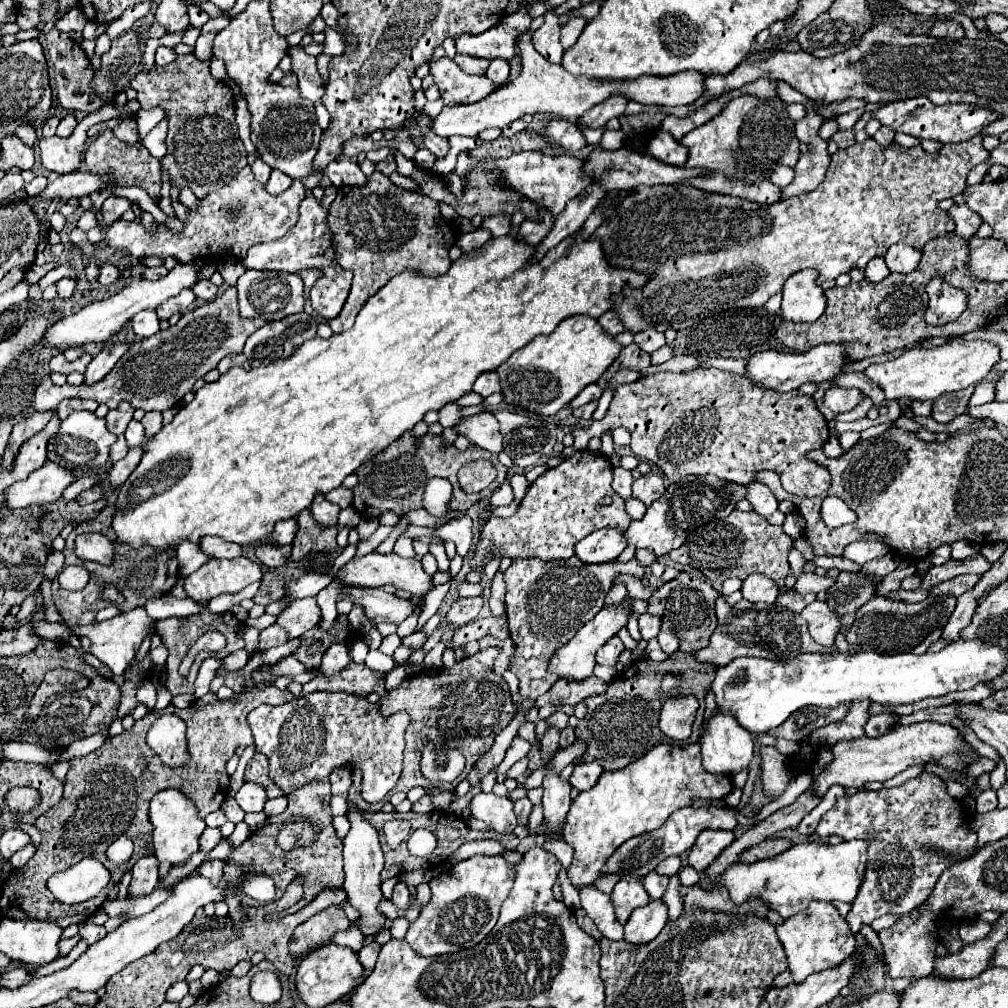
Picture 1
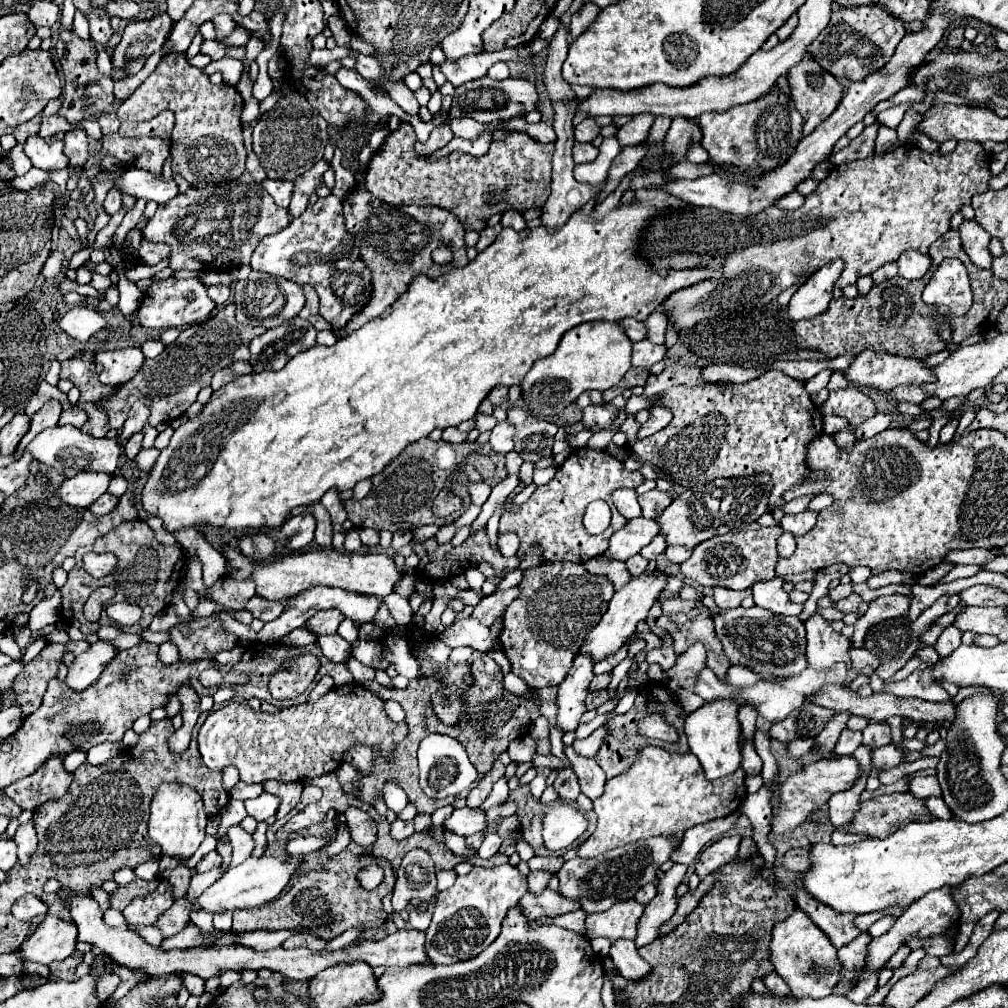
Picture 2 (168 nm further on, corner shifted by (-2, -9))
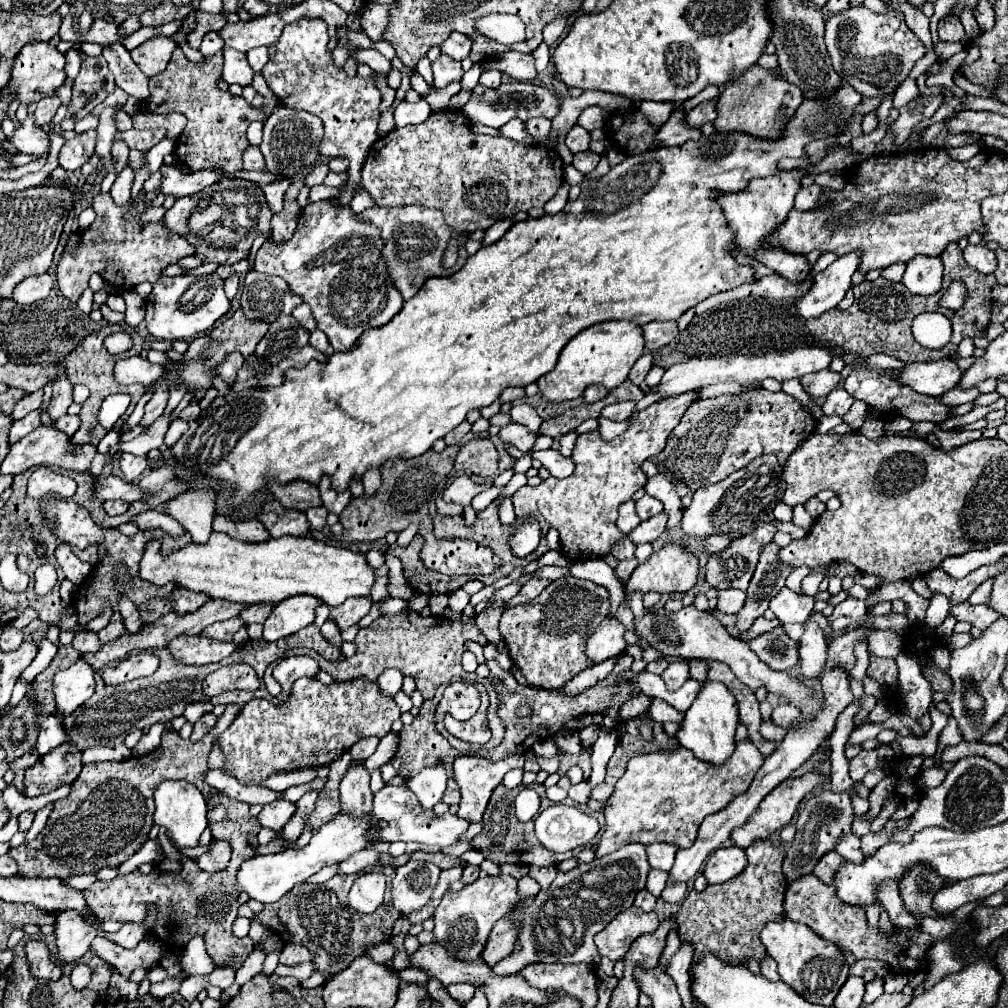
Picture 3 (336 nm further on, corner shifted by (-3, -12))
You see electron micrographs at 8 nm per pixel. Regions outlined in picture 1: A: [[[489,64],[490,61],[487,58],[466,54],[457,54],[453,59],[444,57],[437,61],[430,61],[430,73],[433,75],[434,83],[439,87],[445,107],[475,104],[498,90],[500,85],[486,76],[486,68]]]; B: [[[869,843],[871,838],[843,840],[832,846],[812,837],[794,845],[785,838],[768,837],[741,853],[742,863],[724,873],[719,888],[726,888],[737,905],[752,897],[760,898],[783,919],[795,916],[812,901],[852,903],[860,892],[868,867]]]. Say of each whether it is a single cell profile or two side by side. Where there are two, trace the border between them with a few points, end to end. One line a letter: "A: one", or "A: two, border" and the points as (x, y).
A: two, border (452, 59), (469, 74), (485, 74)
B: two, border (793, 844), (773, 857), (760, 859), (752, 863), (742, 863)

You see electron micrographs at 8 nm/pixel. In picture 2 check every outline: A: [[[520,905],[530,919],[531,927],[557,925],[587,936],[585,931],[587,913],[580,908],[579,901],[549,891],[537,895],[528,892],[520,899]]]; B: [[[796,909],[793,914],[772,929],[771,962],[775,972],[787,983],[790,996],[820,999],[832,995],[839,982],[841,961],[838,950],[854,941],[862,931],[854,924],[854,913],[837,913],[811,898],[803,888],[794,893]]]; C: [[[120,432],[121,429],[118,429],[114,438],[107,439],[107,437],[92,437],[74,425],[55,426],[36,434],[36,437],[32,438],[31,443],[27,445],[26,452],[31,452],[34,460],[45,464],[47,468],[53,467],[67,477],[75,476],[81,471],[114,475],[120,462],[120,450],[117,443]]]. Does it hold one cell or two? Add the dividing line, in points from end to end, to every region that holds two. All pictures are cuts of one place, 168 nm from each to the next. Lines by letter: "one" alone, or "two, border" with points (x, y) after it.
A: two, border (580, 908), (552, 917), (540, 916), (530, 920)
B: two, border (796, 908), (800, 908), (838, 949)
C: one

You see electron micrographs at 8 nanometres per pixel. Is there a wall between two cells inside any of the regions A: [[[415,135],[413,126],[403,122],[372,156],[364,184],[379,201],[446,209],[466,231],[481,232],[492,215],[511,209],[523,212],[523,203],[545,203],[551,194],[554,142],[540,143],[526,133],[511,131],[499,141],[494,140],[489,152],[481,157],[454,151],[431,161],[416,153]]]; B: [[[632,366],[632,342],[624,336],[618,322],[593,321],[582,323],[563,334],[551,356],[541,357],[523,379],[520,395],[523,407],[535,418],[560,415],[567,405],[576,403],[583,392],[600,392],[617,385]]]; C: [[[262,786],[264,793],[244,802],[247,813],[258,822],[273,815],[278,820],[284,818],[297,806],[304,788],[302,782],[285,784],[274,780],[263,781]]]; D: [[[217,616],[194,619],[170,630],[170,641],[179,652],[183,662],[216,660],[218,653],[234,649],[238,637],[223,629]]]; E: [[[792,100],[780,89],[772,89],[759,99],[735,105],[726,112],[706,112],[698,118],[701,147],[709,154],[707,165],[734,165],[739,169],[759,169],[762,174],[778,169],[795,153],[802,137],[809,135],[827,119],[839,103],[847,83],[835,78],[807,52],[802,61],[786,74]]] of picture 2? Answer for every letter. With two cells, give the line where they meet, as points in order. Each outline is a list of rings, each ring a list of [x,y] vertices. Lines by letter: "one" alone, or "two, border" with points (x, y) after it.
A: one
B: one
C: two, border (264, 792), (274, 794), (279, 800), (275, 815)
D: one
E: two, border (792, 99), (794, 107), (801, 118), (802, 136)

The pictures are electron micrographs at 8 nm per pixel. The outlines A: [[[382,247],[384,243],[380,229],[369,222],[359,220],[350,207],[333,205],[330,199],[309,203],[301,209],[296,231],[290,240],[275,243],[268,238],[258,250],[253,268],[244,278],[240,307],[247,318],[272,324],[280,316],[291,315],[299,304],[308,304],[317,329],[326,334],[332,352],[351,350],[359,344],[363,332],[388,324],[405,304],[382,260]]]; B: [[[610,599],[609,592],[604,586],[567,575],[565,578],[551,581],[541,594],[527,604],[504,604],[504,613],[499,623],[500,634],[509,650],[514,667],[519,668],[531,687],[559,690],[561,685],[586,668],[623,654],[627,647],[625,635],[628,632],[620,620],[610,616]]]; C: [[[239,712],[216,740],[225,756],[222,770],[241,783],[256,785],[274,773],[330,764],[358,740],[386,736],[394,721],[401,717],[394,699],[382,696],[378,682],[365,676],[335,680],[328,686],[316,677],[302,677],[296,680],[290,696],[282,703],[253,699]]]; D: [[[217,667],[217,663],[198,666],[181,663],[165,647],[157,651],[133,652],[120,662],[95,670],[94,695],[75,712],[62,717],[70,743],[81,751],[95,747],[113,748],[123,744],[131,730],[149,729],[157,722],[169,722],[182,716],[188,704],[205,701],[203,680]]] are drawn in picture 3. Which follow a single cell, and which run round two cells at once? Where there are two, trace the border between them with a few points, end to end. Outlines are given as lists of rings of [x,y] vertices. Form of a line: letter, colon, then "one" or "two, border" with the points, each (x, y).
A: two, border (252, 268), (263, 273), (281, 277), (289, 289), (303, 302)
B: two, border (609, 615), (587, 637), (586, 654), (593, 664)
C: one
D: two, border (152, 651), (158, 659), (158, 666), (150, 675), (110, 685), (101, 677), (105, 668)

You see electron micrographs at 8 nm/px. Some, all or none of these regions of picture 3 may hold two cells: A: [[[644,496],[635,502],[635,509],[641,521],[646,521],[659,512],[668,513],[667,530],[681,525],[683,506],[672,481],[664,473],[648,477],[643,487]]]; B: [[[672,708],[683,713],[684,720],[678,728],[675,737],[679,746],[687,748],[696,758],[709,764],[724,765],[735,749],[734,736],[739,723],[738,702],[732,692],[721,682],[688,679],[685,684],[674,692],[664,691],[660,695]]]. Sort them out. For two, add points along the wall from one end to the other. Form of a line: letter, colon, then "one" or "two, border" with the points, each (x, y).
A: two, border (646, 494), (655, 497), (661, 503), (664, 510)
B: two, border (703, 682), (699, 692), (685, 712)

